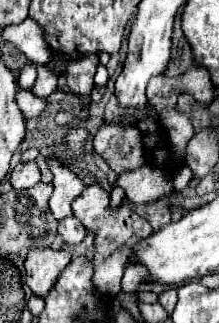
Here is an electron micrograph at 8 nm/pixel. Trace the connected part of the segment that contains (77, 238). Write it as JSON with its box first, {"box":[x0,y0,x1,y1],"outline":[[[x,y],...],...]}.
{"box":[58,216,88,246],"outline":[[[70,216],[70,218],[60,220],[60,224],[58,224],[58,234],[60,234],[60,238],[62,238],[64,244],[76,246],[76,244],[80,244],[80,242],[86,238],[88,230],[86,230],[74,216]]]}

